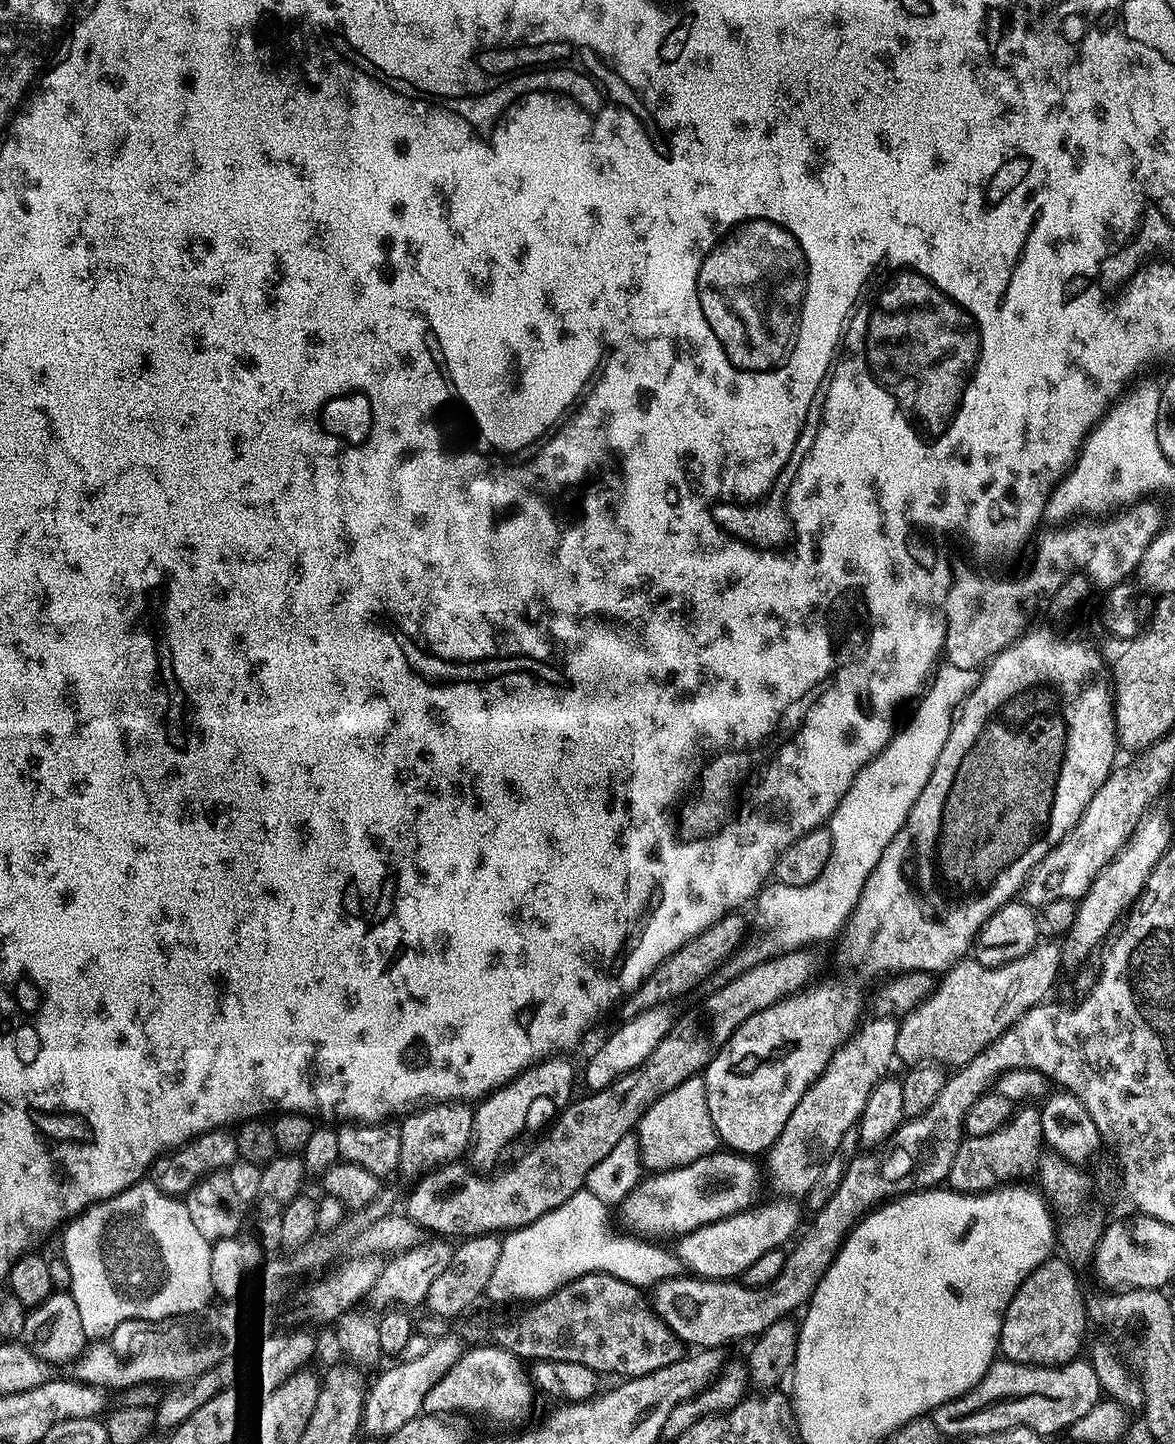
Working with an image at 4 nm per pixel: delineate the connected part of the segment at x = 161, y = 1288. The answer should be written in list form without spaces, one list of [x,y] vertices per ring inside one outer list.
[[[150,1182],[135,1184],[109,1200],[90,1205],[85,1212],[67,1221],[63,1232],[62,1255],[72,1275],[70,1291],[89,1341],[103,1341],[127,1320],[164,1320],[182,1311],[187,1304],[207,1305],[207,1300],[213,1299],[210,1282],[212,1244],[194,1227],[187,1203],[162,1194],[162,1190]]]

